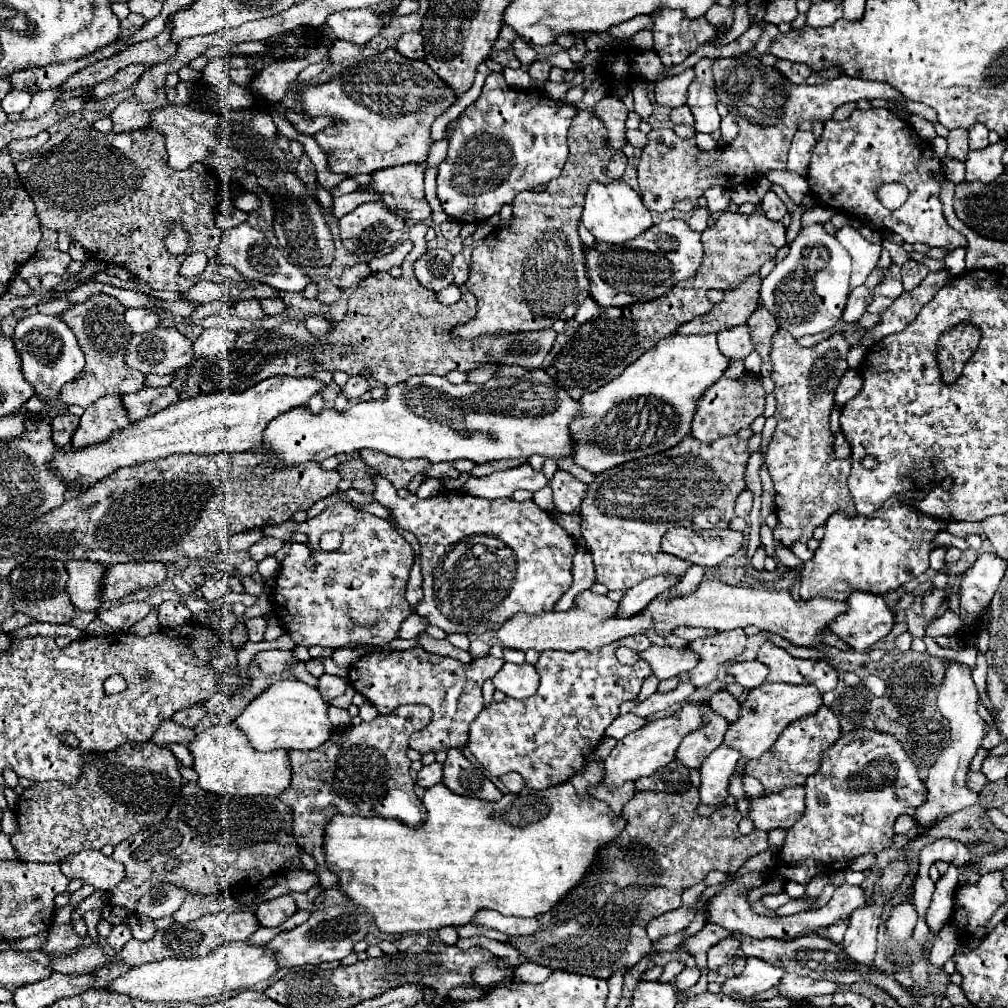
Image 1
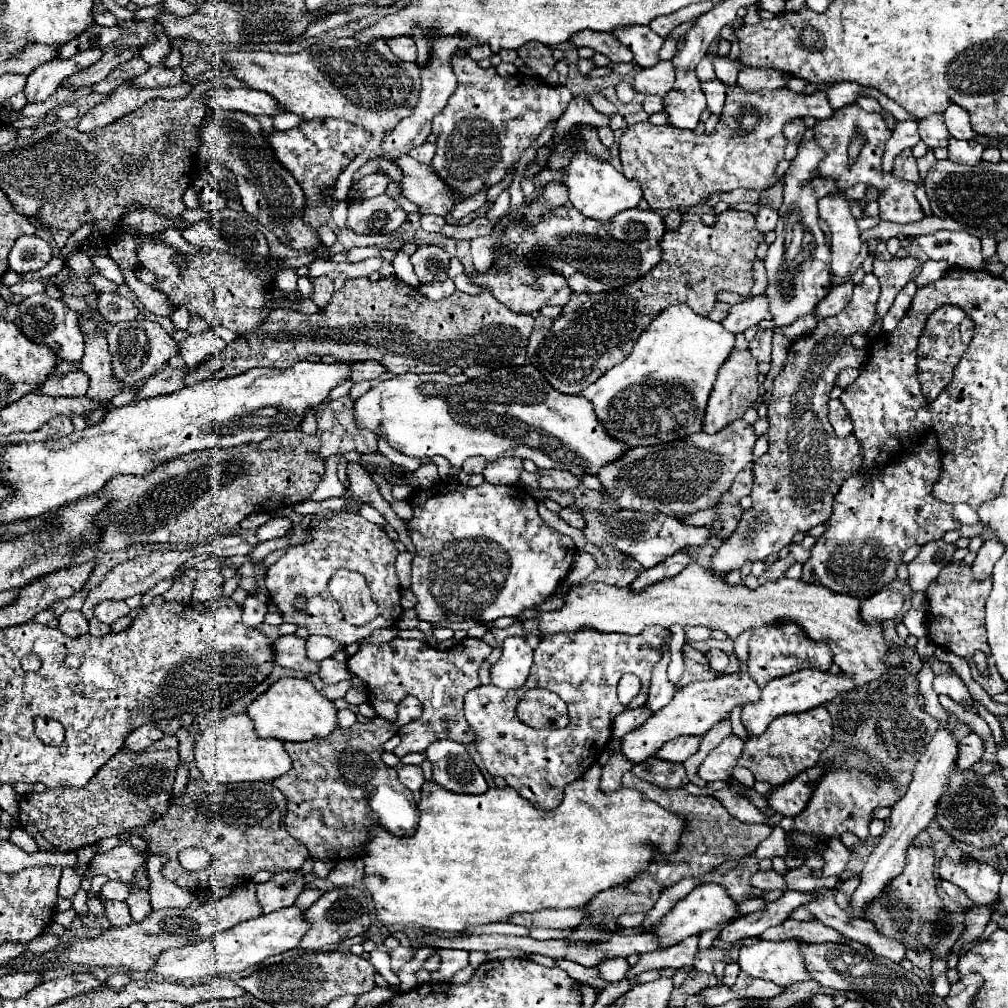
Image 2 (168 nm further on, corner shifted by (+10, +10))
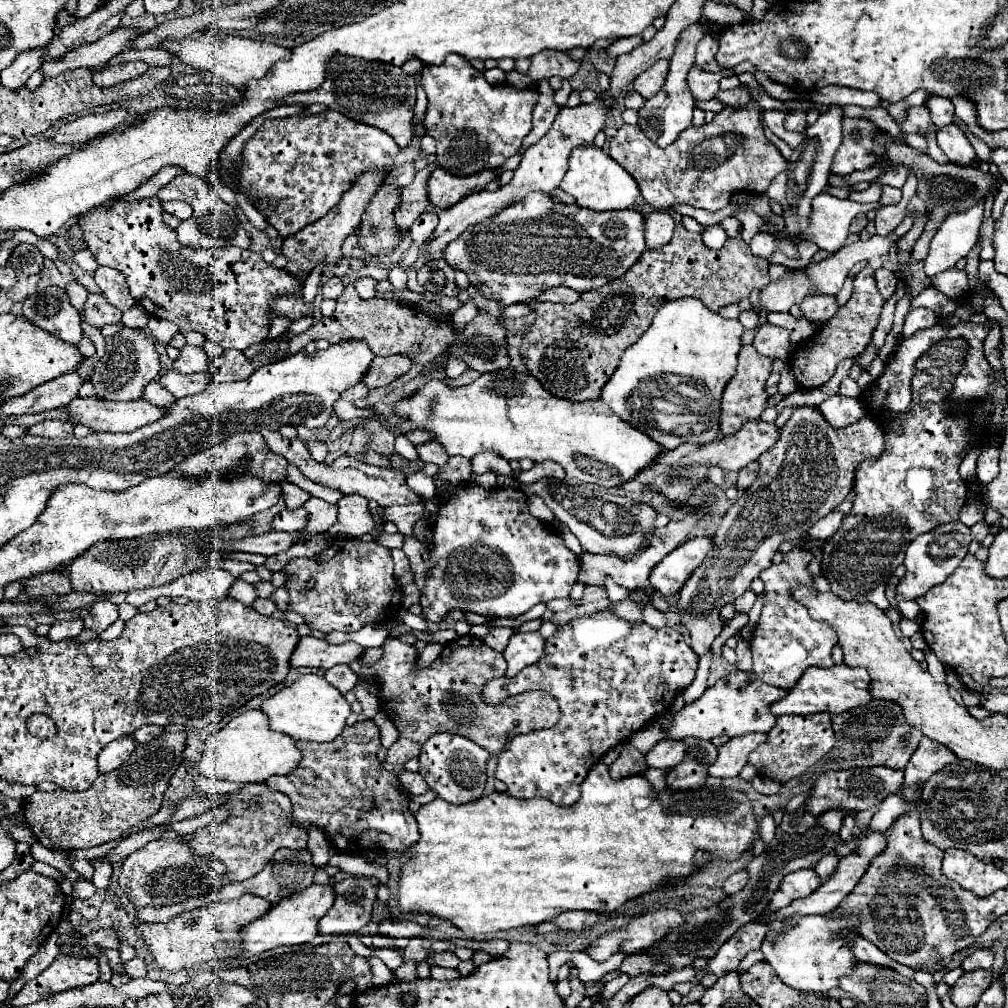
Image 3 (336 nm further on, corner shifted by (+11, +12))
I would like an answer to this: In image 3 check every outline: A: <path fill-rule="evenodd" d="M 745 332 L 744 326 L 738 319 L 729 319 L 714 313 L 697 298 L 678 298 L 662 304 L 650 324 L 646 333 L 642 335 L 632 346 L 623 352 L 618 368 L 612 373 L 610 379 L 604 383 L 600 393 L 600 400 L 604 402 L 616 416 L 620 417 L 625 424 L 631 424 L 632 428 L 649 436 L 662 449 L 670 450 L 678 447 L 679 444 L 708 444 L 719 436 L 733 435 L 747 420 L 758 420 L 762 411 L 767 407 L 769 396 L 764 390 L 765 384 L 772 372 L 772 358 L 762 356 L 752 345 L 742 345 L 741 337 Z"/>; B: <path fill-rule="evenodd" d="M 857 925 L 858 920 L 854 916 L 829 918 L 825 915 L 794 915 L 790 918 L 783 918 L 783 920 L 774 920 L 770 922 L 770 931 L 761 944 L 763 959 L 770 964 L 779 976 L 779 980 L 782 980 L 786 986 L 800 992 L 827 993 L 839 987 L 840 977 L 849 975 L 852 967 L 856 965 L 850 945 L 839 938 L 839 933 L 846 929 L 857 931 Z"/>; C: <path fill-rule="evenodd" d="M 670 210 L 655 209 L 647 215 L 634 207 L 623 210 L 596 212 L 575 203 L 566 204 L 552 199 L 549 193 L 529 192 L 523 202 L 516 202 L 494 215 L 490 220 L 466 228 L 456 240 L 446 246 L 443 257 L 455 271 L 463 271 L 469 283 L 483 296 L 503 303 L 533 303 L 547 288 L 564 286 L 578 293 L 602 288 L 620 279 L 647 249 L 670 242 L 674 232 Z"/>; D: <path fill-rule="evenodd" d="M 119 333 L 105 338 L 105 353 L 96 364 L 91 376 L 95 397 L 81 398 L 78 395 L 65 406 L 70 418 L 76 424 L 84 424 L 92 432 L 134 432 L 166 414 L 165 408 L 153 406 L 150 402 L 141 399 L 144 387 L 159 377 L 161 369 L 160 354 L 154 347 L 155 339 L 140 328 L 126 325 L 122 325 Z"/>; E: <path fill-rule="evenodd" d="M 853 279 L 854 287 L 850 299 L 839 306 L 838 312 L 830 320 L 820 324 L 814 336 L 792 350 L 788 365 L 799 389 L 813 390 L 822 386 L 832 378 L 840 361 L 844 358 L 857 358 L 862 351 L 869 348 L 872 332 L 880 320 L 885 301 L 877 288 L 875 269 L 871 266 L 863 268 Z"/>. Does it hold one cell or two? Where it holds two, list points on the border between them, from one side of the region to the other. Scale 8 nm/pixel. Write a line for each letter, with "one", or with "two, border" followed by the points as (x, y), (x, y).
A: two, border (743, 345), (736, 357), (734, 373), (721, 393), (718, 416), (720, 435)
B: one
C: two, border (645, 215), (644, 238), (646, 249)
D: two, border (95, 397), (111, 400), (140, 399)
E: one

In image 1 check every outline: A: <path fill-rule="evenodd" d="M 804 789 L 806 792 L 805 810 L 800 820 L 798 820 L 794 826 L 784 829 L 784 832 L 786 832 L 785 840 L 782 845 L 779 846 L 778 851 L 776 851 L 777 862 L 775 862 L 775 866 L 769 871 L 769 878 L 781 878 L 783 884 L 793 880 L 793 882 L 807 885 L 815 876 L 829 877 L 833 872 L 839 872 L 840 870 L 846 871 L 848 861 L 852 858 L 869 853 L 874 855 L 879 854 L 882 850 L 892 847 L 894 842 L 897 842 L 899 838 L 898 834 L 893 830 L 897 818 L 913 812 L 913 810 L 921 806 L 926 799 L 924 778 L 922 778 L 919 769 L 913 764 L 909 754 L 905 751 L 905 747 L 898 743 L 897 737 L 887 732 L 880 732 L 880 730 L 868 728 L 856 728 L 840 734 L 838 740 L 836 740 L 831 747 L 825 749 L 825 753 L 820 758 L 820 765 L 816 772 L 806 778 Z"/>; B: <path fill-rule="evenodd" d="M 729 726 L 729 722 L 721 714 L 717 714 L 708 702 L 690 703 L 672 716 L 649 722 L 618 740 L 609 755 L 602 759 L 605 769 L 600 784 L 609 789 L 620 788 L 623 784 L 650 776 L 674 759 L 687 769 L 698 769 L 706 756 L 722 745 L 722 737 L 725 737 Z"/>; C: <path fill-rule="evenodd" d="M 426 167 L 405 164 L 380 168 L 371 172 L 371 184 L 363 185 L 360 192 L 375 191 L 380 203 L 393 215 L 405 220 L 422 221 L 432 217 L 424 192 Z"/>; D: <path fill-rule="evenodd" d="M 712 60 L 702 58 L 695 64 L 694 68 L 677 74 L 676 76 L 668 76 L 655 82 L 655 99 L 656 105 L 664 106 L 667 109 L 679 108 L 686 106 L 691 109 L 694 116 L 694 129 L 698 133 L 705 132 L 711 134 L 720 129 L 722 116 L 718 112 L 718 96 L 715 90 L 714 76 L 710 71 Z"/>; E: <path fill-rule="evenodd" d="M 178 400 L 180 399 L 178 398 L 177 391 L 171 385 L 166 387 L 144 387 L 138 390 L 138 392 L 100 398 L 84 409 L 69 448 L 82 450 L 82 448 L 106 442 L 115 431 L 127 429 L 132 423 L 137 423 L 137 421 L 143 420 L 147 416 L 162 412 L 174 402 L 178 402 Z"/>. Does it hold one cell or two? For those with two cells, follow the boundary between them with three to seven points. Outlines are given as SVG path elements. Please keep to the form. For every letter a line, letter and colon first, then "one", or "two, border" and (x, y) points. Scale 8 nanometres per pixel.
A: one
B: two, border (700, 703), (701, 722), (698, 727), (678, 744), (674, 758)
C: one
D: two, border (694, 68), (695, 76), (687, 89), (686, 104)
E: two, border (120, 395), (121, 406), (131, 423)

